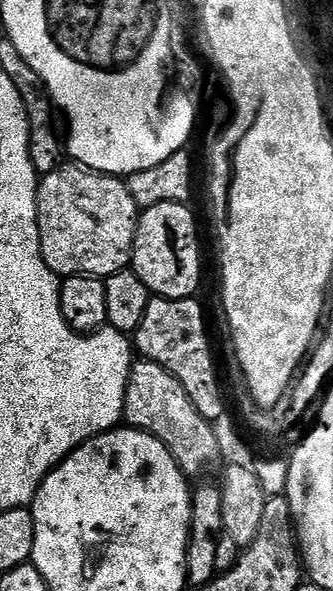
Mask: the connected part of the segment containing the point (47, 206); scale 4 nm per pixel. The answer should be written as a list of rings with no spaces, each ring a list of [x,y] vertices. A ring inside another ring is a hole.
[[[74,162],[64,163],[39,182],[39,237],[43,260],[60,278],[82,275],[106,278],[124,271],[131,264],[131,249],[135,247],[135,228],[140,215],[139,205],[120,177],[92,172]]]

